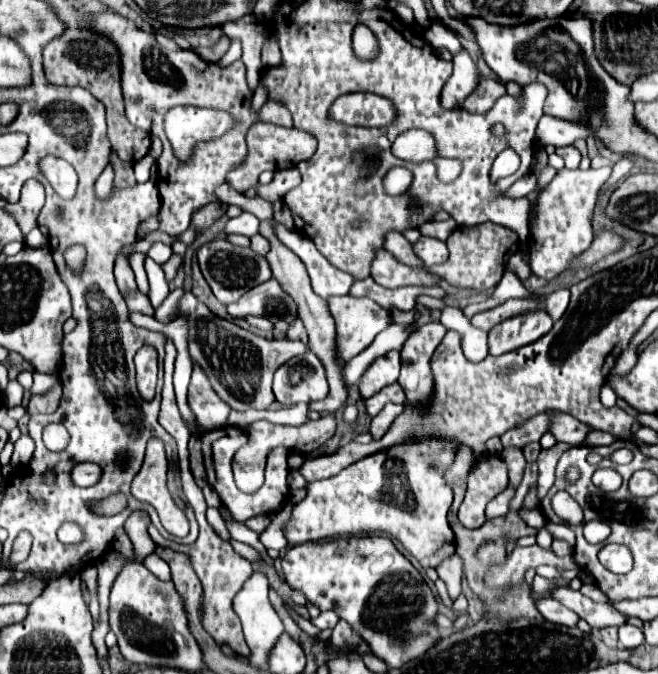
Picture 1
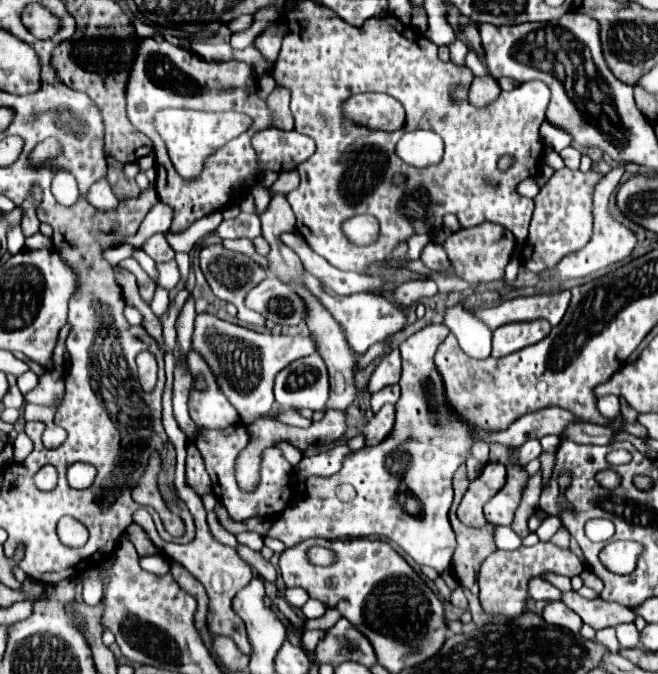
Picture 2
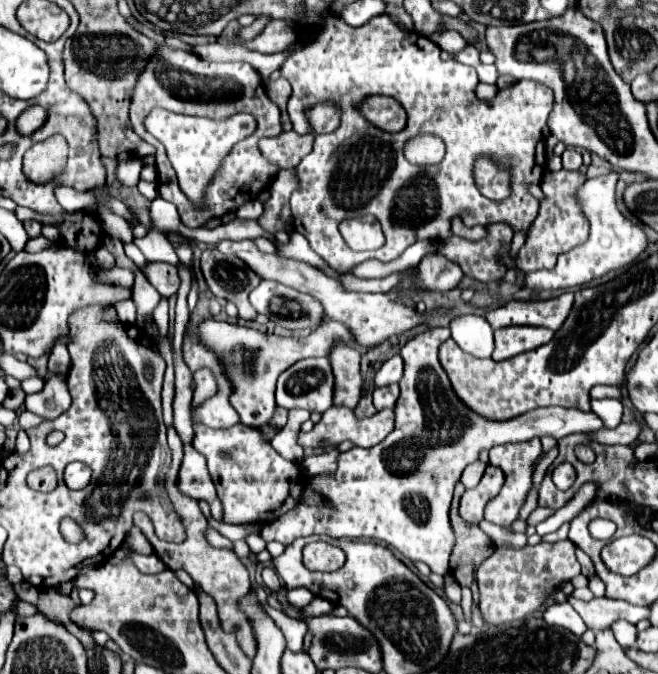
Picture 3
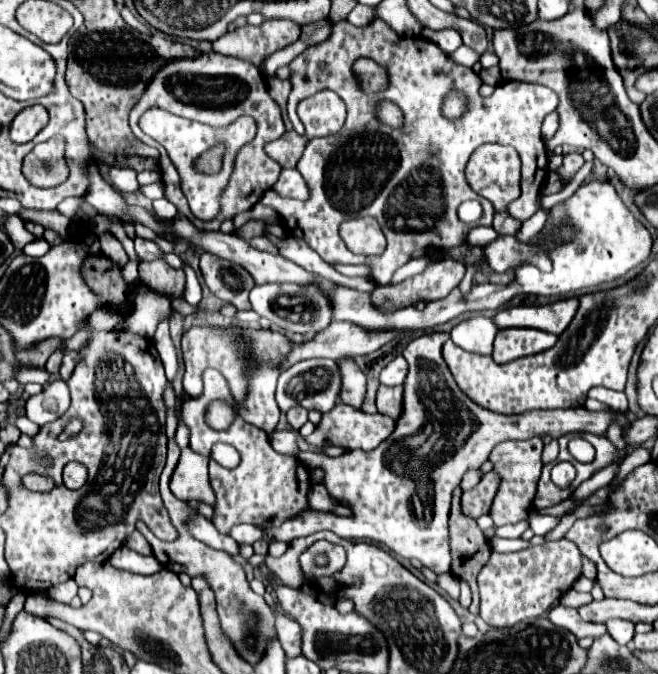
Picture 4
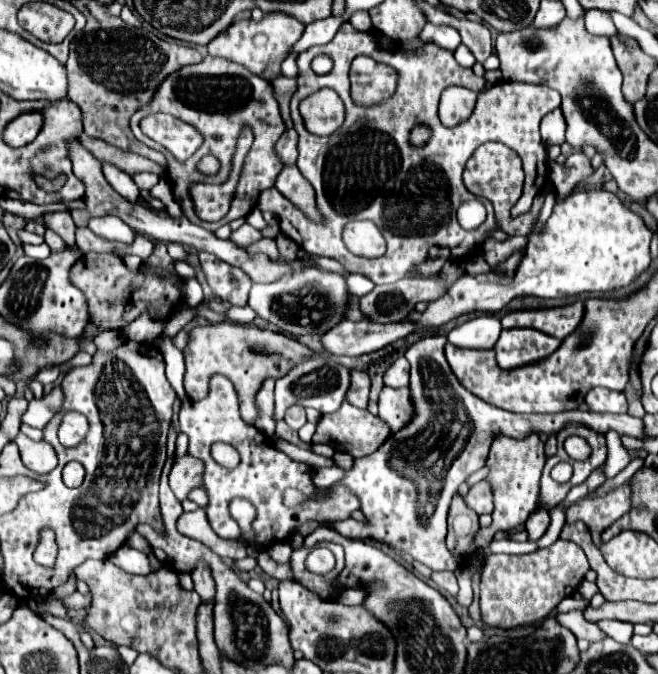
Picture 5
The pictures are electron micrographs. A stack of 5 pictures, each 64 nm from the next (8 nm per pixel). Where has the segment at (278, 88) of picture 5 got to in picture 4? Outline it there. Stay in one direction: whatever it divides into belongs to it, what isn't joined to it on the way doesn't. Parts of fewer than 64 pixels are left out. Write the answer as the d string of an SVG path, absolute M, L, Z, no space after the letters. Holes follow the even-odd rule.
M270 76L266 80L266 86L268 86L268 92L270 96L274 98L274 102L282 108L282 118L284 118L284 124L286 124L286 130L290 130L290 120L288 120L288 114L286 114L286 100L288 100L288 94L292 90L292 84L290 80L282 80L278 76Z

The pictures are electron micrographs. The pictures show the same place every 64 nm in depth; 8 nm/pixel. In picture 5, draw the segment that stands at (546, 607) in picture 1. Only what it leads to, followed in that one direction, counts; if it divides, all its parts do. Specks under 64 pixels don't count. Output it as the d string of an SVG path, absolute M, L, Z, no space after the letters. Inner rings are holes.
M578 610L558 612L554 618L556 618L558 624L562 624L564 628L568 628L578 640L580 640L580 638L586 638L586 640L590 640L590 642L598 642L598 640L602 640L602 638L606 636L594 622L588 622L588 620L582 616L582 612L578 612Z

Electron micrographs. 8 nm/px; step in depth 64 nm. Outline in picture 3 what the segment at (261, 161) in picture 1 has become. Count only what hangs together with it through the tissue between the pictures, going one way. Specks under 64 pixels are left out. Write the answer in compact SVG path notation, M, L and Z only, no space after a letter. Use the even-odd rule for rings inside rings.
M294 130L280 132L276 138L260 138L260 152L280 170L296 168L300 160L312 150L312 136L298 136Z

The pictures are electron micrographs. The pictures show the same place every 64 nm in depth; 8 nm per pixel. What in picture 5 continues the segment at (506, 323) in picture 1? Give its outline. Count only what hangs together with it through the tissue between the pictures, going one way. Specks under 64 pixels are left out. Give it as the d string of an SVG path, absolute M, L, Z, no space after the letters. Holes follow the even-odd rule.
M510 328L510 330L502 330L500 340L496 342L494 350L496 350L496 360L502 368L514 368L514 366L524 366L530 364L532 360L540 360L550 356L556 348L560 346L560 340L554 336L548 336L540 330L532 330L532 328Z

